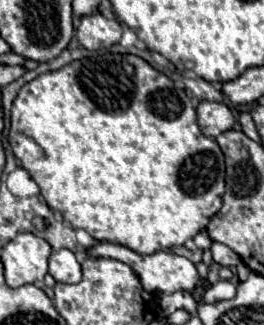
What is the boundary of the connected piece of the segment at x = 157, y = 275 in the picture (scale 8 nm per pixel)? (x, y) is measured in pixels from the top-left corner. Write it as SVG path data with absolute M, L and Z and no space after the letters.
M95 242L89 250L85 250L85 254L93 256L93 258L111 258L111 260L119 260L123 264L129 264L141 276L141 284L145 284L145 290L153 292L153 294L171 294L173 290L191 292L193 286L197 284L195 264L189 262L187 258L181 258L177 254L171 254L171 252L155 252L155 254L143 256L143 254L137 254L131 248L125 248L125 246L119 246L119 244Z

